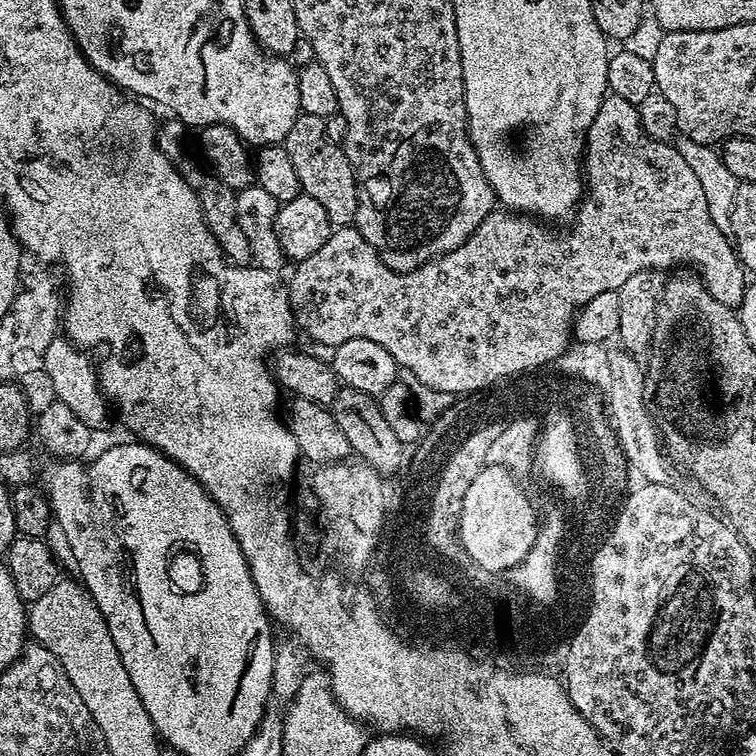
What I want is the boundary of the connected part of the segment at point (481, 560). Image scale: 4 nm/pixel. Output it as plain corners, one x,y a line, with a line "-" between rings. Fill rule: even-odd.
498,464
483,467
470,483
462,507
459,543
470,557
471,563
485,568
488,574
504,573
529,557
535,546
538,524
536,516
530,510
530,504
522,504
522,498
516,498
522,490
514,490
517,481
507,469

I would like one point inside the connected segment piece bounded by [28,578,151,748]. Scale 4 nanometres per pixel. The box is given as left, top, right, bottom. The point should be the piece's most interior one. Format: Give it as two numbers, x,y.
66,620

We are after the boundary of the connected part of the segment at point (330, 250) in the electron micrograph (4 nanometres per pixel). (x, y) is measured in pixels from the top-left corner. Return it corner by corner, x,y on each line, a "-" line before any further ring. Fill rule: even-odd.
611,94
604,97
598,114
594,114
594,122
590,122
588,127
588,134
584,142
582,172
586,177
586,191
582,196
584,201
581,202
580,209
576,212
576,221
565,232
551,232
544,225
547,223
528,214
511,210
494,210
480,223
478,230
474,230
474,234
470,234
470,238
466,238
466,242
462,242
462,246
441,256
435,256
433,260
427,260
425,264
409,272
390,270
386,266
386,262
382,262
382,258
374,250
374,246
370,246
366,242
366,238
362,238
362,234
356,227
336,228
330,234
330,238
326,238
325,244
315,254
310,254
310,258
299,261
293,267
296,269
293,270
292,277
287,277
288,297
296,319
297,329
303,335
305,332
312,340
321,340
322,343
329,344
328,348
332,350
340,343
348,342
350,339
370,339
382,346
383,349
388,350
404,372
413,372
417,380
425,384
426,387
433,388
436,392
467,394
479,391
479,389
486,390
489,384
494,383
495,380
503,381
510,372
513,372
513,369
539,364
540,361
548,360
548,357
556,356
556,353
560,353
560,349
573,339
576,313
581,308
587,306
594,298
598,298
598,294
616,292
622,286
622,282
626,282
626,278
631,278
632,275
645,270
672,270
677,267
675,264
679,260
688,260
692,256
693,262
696,263
697,269
695,268
695,271
710,290
710,294
714,294
714,298
718,298
718,302
722,302
722,306
739,309
744,292
750,283
744,264
740,261
740,255
736,253
730,237
722,234
722,230
718,230
718,226
714,226
714,222
710,219
706,197
702,191
702,185
698,183
698,178
694,175
694,170
690,170
690,165
682,158
682,154
678,154
675,143
667,140
655,140
655,138
648,136
639,120
637,105
626,102
626,98
618,98

